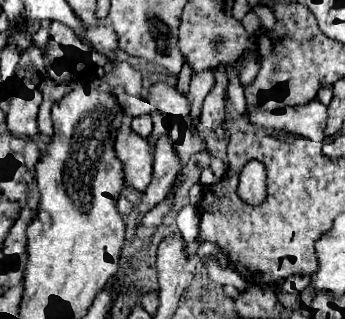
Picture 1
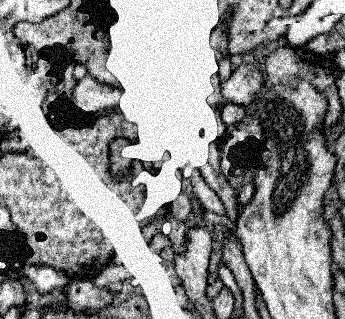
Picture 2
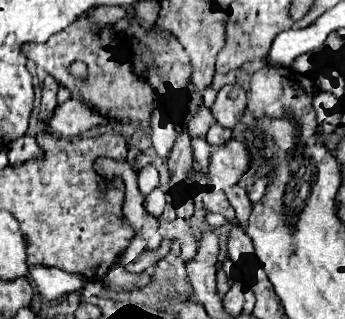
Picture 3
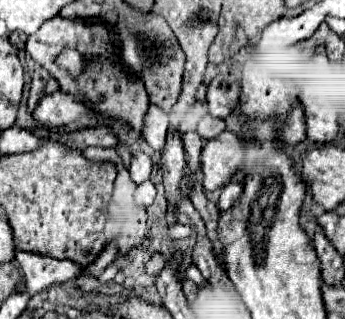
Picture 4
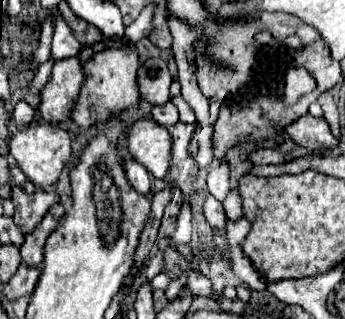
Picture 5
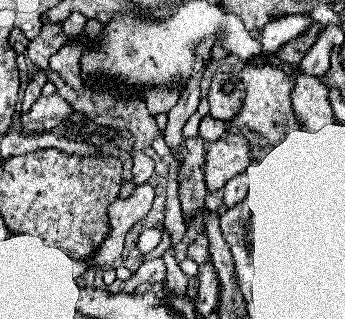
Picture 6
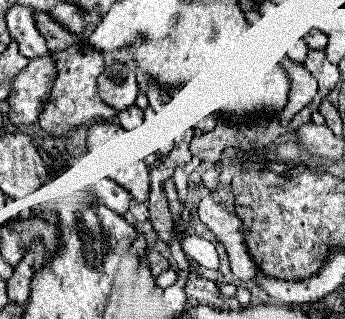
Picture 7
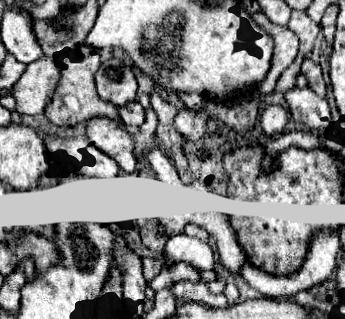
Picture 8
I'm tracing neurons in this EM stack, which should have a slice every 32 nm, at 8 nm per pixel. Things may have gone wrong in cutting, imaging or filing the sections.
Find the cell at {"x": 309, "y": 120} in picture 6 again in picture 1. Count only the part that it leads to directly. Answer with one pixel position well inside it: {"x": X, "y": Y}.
{"x": 21, "y": 118}

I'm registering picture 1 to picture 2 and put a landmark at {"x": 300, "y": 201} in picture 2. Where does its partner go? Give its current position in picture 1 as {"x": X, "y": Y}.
{"x": 63, "y": 205}

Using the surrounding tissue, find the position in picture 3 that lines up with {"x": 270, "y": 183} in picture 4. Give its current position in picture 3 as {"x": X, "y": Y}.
{"x": 302, "y": 172}

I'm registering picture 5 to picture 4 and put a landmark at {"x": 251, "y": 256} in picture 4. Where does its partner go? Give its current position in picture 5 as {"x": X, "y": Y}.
{"x": 115, "y": 239}

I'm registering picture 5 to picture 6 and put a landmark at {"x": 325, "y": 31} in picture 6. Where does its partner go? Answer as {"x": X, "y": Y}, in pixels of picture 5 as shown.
{"x": 58, "y": 9}

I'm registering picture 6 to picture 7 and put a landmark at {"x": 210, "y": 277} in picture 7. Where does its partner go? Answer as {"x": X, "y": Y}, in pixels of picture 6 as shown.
{"x": 142, "y": 261}

